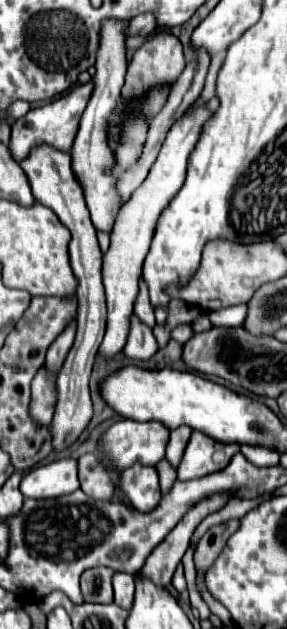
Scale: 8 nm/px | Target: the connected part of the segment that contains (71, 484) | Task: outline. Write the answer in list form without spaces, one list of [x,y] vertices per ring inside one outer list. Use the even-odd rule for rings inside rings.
[[[70,457],[32,469],[20,483],[22,495],[32,499],[60,497],[66,493],[74,493],[74,489],[78,487],[80,485],[78,485],[76,461]]]

